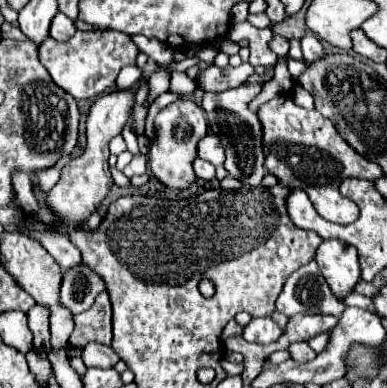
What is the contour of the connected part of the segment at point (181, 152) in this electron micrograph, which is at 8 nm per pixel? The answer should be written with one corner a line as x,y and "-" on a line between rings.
180,97
178,101
170,103
158,113
156,129
158,129
158,139
156,143
152,143
152,149
148,155
152,175
170,189
178,189
178,191
188,189
196,181
196,175
192,169
192,163
196,159
196,145
206,135
206,129
208,129
204,109
196,105
192,99

